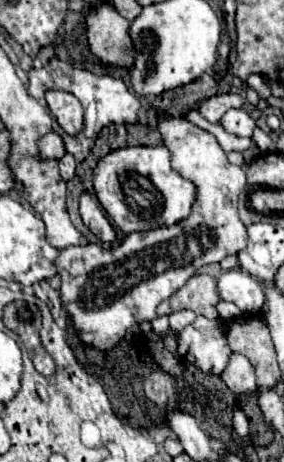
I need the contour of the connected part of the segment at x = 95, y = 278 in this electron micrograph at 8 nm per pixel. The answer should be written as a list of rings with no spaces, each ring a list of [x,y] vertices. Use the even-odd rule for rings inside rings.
[[[158,118],[158,128],[164,140],[164,146],[172,152],[172,168],[184,176],[186,180],[196,184],[196,202],[192,206],[192,214],[182,220],[176,226],[164,226],[148,232],[132,232],[126,236],[126,240],[112,248],[104,250],[98,244],[86,244],[86,246],[72,246],[64,248],[60,256],[56,258],[56,268],[62,278],[60,286],[60,300],[64,310],[74,322],[74,328],[78,328],[78,338],[100,352],[112,350],[126,334],[126,330],[134,324],[140,324],[144,320],[156,318],[156,308],[162,300],[170,298],[198,268],[220,262],[226,256],[238,254],[242,248],[246,248],[248,232],[238,216],[238,194],[246,186],[246,174],[240,166],[234,166],[228,162],[224,150],[216,142],[212,134],[206,130],[194,126],[192,122],[184,118]]]

